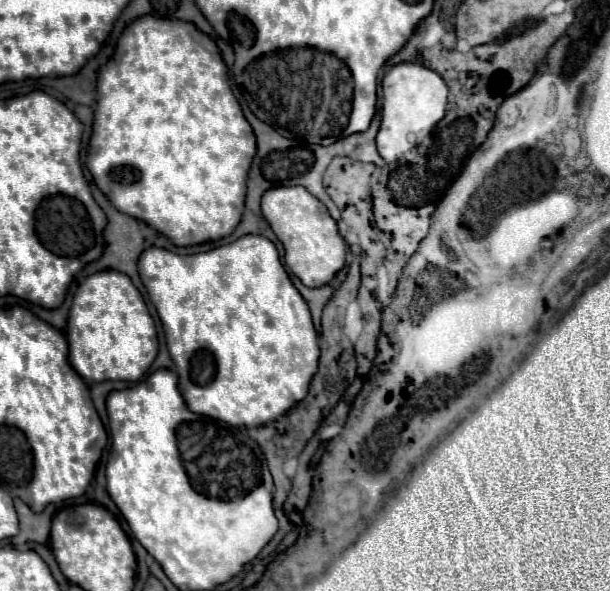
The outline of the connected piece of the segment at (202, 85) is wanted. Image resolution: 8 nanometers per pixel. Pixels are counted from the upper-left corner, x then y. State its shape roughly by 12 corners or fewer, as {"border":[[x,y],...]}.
{"border":[[136,19],[86,167],[174,245],[230,235],[256,137],[216,43]]}

